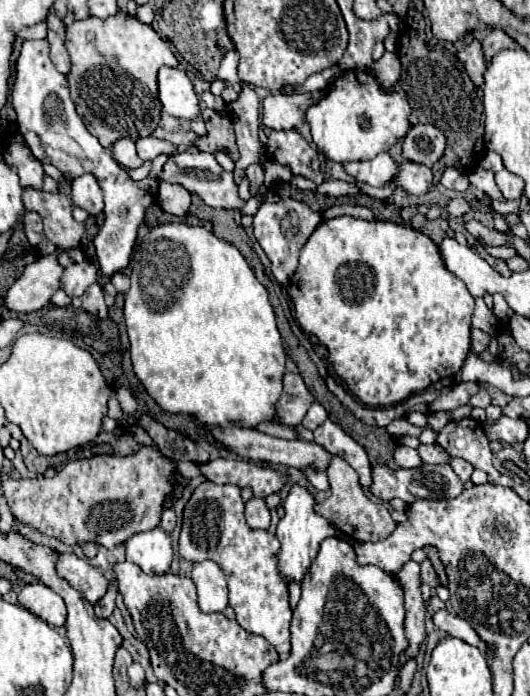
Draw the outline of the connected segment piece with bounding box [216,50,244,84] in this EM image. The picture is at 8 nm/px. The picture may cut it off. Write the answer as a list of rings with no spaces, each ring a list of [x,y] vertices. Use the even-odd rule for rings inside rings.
[[[232,50],[226,54],[226,58],[222,60],[222,64],[220,64],[220,68],[218,68],[218,72],[216,72],[216,76],[218,79],[226,80],[226,82],[230,82],[230,84],[244,84],[240,78],[238,78],[237,66],[238,66],[239,55],[235,50]]]

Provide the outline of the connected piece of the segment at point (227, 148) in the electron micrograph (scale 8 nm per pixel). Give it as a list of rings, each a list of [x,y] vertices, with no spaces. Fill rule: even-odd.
[[[206,108],[202,112],[206,126],[208,126],[208,136],[198,138],[196,148],[202,152],[226,152],[234,162],[238,162],[240,154],[238,154],[238,144],[236,144],[236,136],[234,136],[234,122],[228,114],[220,114],[214,112],[210,108]]]

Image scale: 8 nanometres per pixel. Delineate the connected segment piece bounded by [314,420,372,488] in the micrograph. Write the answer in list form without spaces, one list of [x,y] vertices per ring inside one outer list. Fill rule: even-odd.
[[[326,420],[324,426],[318,426],[314,430],[314,442],[320,444],[332,456],[344,458],[358,472],[362,488],[370,486],[372,480],[370,480],[370,462],[366,450],[350,434],[346,434],[336,422]]]

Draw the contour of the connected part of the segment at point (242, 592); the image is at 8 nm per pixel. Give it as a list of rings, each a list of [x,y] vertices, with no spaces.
[[[206,480],[196,488],[192,498],[188,500],[188,504],[184,508],[182,532],[180,532],[180,540],[178,540],[180,556],[190,560],[190,562],[214,560],[226,574],[228,590],[230,590],[230,606],[236,612],[238,624],[246,632],[266,638],[276,648],[276,652],[280,654],[280,660],[284,660],[290,654],[290,618],[292,618],[292,610],[288,606],[288,586],[276,570],[278,550],[280,550],[280,542],[276,540],[274,534],[270,534],[268,530],[252,530],[246,524],[240,486],[232,486],[232,484],[218,486],[210,480]]]

